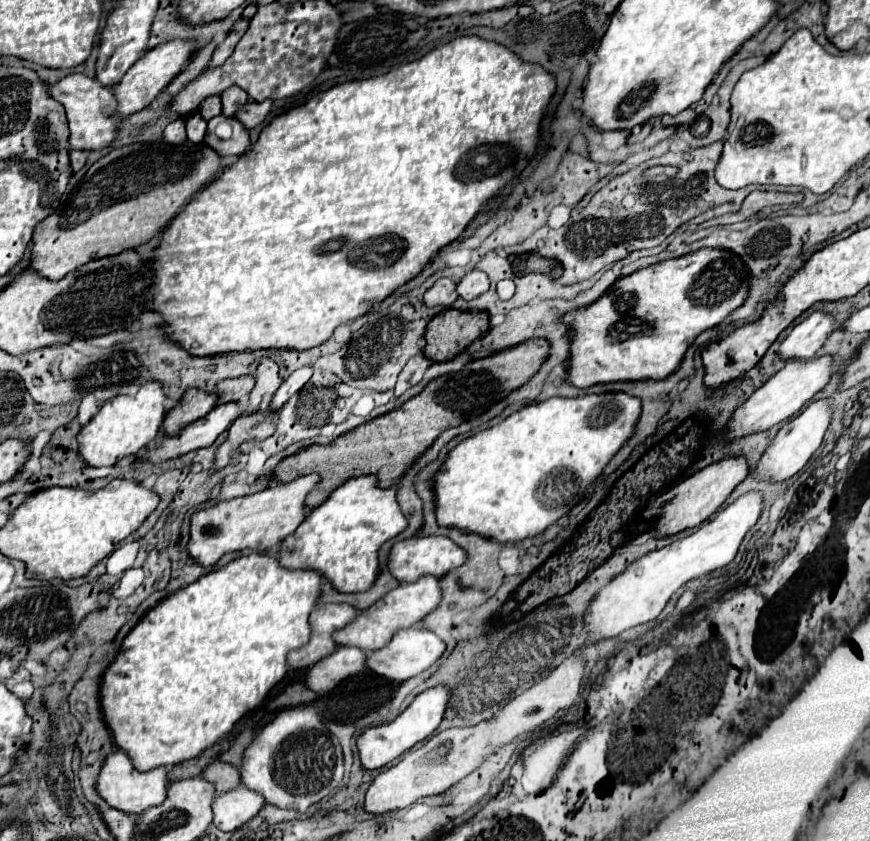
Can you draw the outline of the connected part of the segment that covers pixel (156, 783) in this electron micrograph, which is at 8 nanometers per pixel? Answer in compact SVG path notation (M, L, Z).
M115 750L113 754L109 754L109 758L105 760L105 766L101 768L101 774L97 778L97 790L107 800L109 806L123 810L127 814L143 814L145 810L165 802L165 794L171 784L167 774L169 774L169 770L165 766L153 768L147 772L139 772L123 750Z

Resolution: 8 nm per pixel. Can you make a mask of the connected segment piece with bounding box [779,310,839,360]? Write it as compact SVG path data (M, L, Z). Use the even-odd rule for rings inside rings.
M815 310L809 318L793 328L793 332L783 340L779 354L785 360L811 358L831 336L833 330L839 328L839 322L833 314Z

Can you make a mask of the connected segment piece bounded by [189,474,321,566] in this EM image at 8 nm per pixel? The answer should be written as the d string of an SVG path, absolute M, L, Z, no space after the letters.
M307 474L287 484L275 480L269 484L269 488L261 492L249 496L237 496L221 504L215 504L213 508L195 512L191 518L189 554L199 564L213 566L219 562L221 556L229 552L241 552L241 550L265 552L269 548L279 546L307 518L305 498L313 490L313 486L319 484L319 480L321 480L319 474Z

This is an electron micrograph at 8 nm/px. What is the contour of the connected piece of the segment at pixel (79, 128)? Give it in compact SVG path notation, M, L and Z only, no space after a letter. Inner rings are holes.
M69 74L67 78L59 80L57 84L51 84L51 94L57 98L65 110L69 120L69 144L73 150L85 150L85 152L99 152L115 140L119 132L121 118L117 116L117 98L113 90L101 86L97 80L85 76L85 74Z

